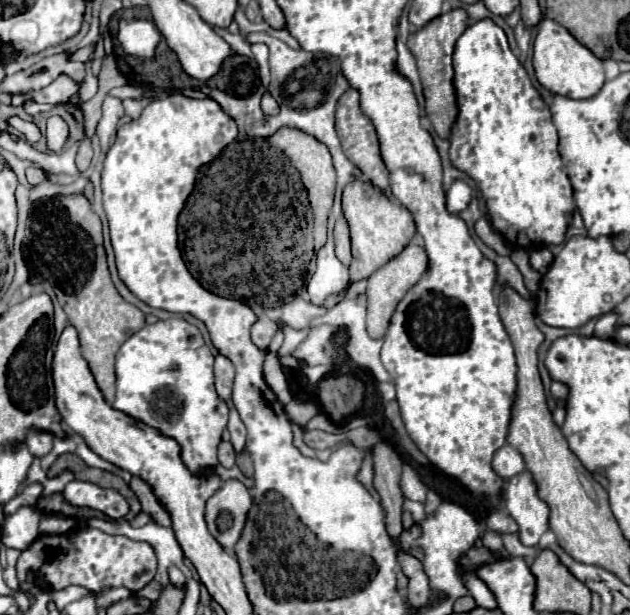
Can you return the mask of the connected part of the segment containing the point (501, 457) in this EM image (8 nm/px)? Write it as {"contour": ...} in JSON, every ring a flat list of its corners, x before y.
{"contour":[[505,444,493,456,493,470,503,480,509,480,515,474,519,474,519,472,525,470,525,460,523,460,523,456,513,446]]}

